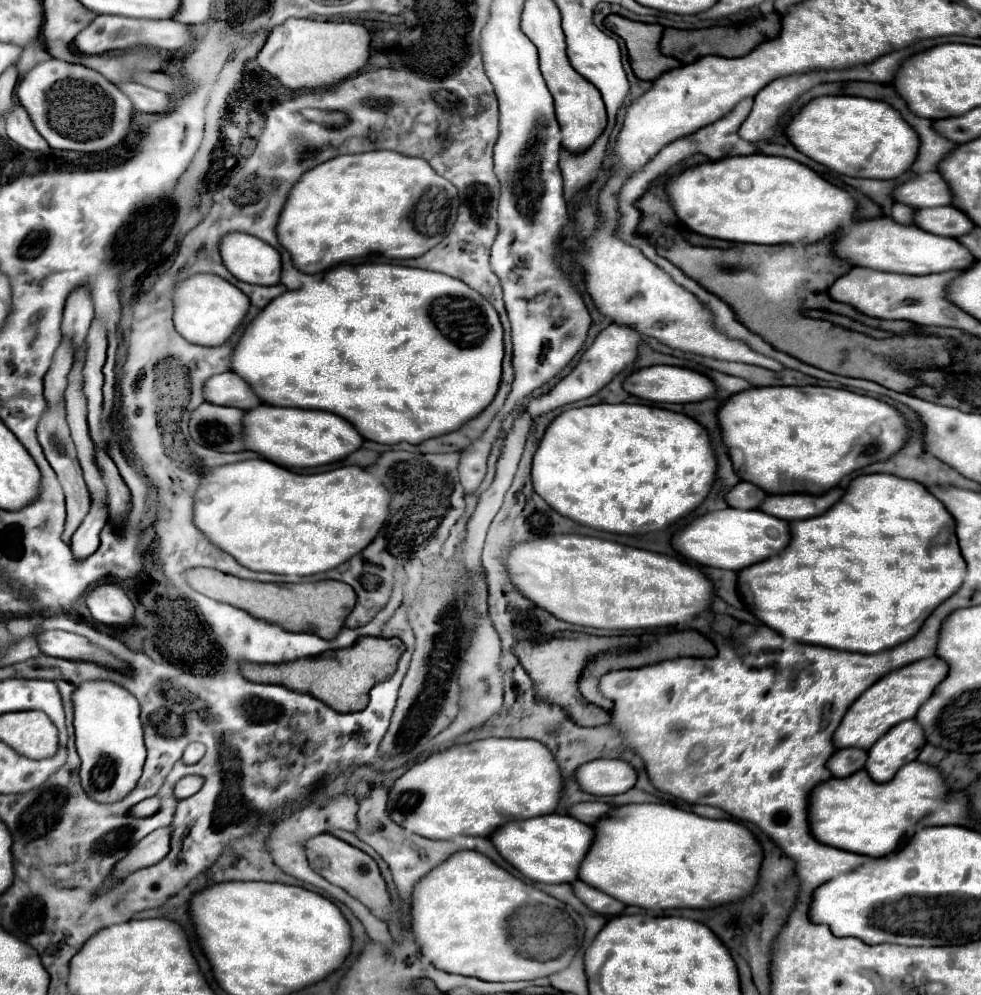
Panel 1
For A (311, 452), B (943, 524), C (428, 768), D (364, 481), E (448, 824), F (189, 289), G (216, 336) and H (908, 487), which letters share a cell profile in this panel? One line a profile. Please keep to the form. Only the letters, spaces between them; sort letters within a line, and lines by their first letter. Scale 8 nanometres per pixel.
A
B H
C E
D
F G

